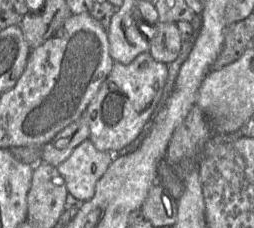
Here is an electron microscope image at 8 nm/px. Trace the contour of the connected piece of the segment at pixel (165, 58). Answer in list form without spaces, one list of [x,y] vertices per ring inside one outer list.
[[[158,21],[155,25],[141,24],[141,32],[147,37],[149,52],[156,61],[169,64],[177,58],[182,38],[176,23]]]

